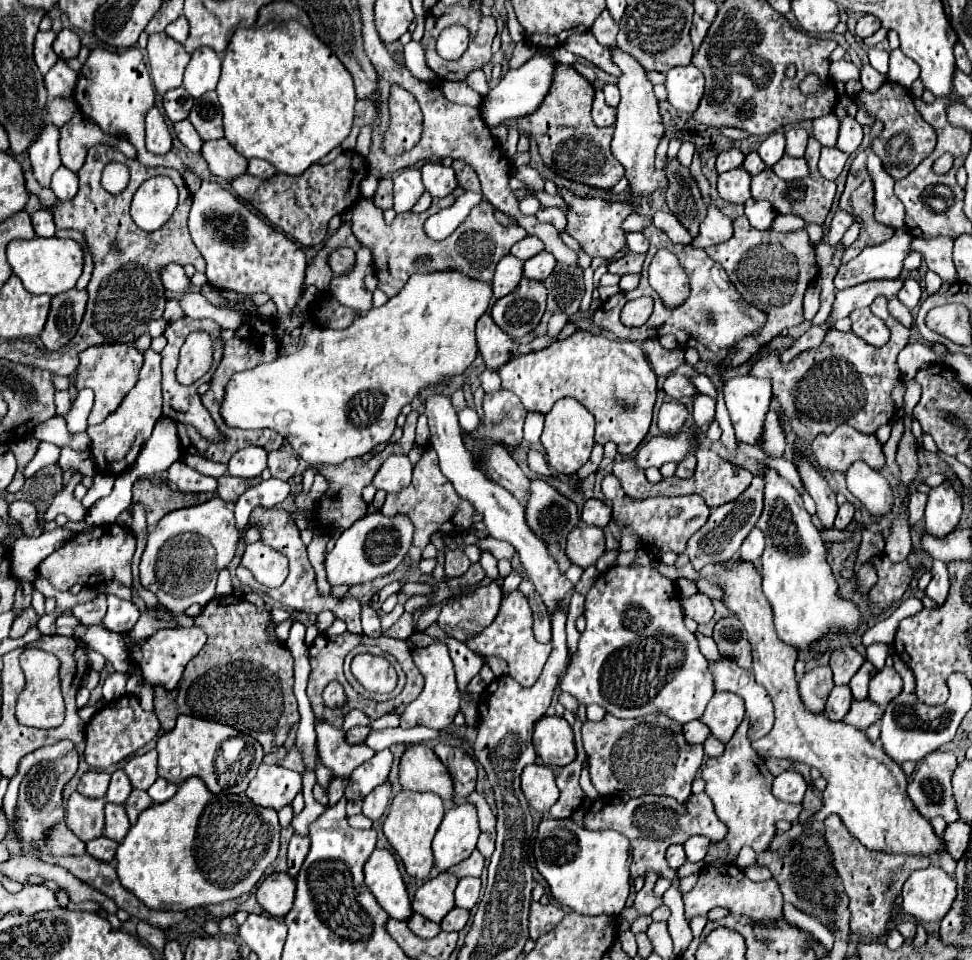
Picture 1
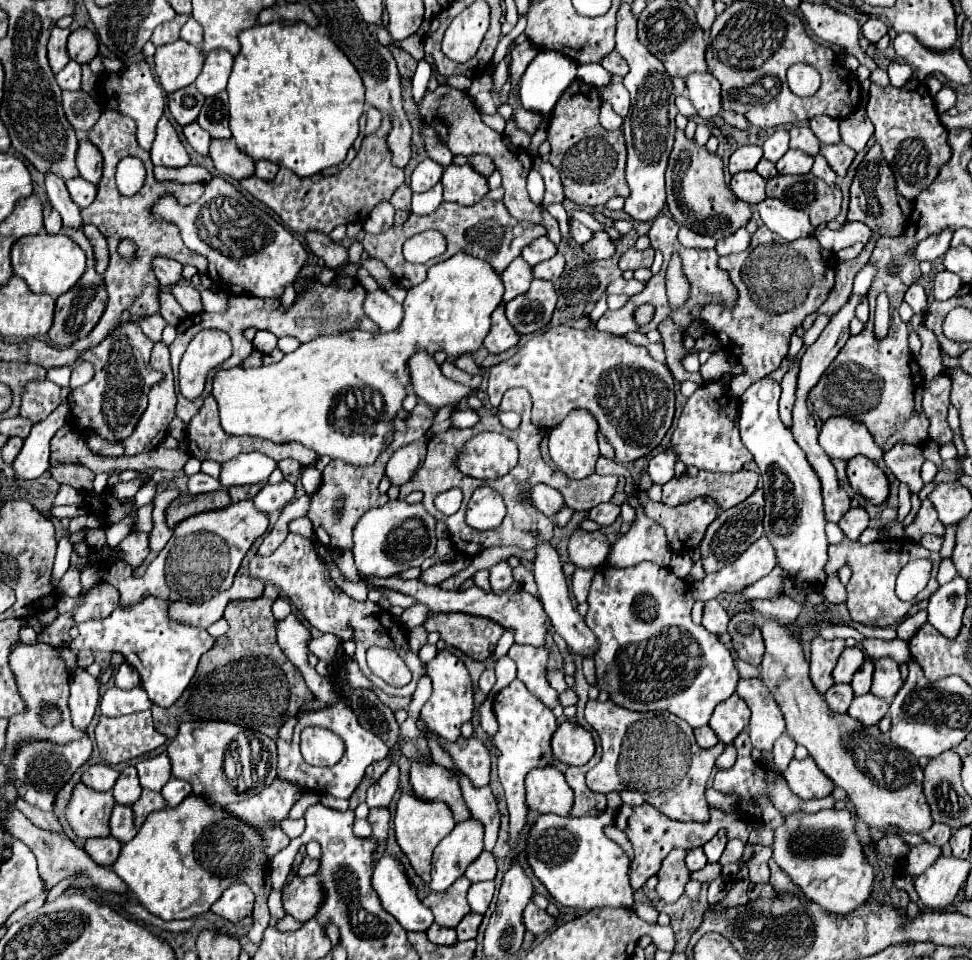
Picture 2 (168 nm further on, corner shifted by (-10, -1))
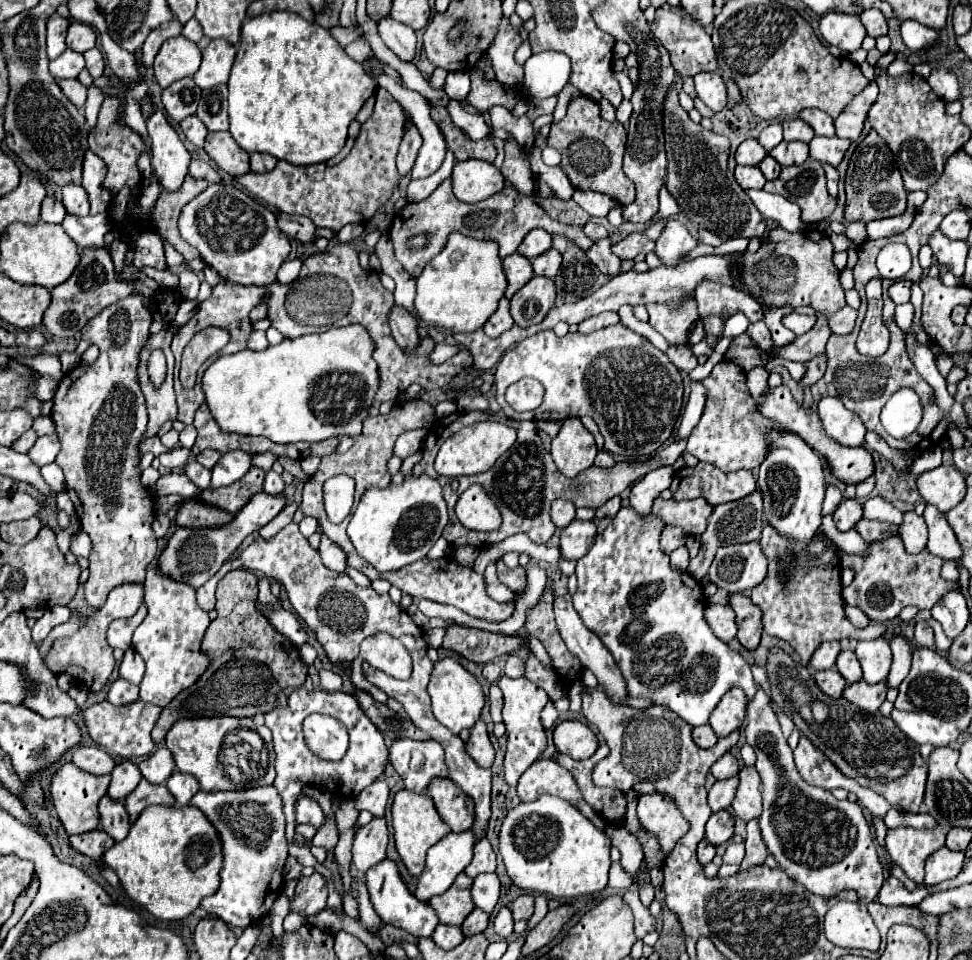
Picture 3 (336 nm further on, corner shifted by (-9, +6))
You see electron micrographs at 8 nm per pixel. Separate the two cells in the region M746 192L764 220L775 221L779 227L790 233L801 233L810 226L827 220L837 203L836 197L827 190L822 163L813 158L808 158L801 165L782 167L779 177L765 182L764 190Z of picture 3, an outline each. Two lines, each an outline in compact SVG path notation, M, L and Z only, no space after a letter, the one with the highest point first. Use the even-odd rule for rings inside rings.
M808 158L801 165L782 167L779 177L765 182L764 190L768 193L782 195L784 199L799 205L803 221L809 226L815 226L827 220L836 207L835 203L837 203L836 197L829 194L829 190L827 190L822 163L813 158Z
M747 190L746 192L764 220L775 221L779 227L790 233L801 233L810 227L803 221L799 205L784 199L782 195L768 193L765 190Z

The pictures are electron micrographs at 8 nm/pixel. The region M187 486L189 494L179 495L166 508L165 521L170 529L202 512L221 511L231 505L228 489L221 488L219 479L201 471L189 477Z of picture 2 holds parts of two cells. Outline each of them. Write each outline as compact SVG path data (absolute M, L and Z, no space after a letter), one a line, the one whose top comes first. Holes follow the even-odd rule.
M201 471L189 477L187 486L189 495L207 494L221 489L219 479L212 478Z
M225 488L207 494L179 495L166 508L165 521L170 529L174 529L187 518L201 515L202 512L221 511L230 505L231 498Z

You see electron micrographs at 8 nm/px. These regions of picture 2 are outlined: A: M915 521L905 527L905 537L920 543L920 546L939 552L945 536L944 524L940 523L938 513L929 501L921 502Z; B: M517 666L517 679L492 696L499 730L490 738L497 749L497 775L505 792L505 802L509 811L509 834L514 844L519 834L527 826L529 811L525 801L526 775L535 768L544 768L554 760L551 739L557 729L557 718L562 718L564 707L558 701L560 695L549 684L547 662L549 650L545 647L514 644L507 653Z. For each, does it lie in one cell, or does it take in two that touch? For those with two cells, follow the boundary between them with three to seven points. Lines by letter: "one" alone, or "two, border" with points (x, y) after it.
A: two, border (942, 537), (928, 532), (918, 539), (919, 542)
B: two, border (517, 679), (547, 707), (556, 719)

